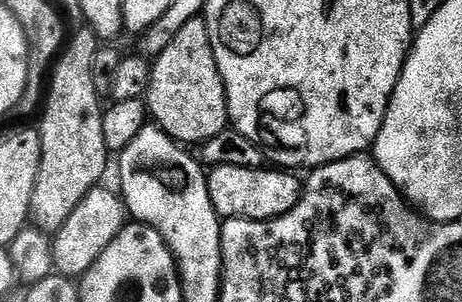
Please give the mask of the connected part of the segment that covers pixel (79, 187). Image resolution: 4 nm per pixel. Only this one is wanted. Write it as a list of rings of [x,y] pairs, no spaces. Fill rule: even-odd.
[[[83,26],[72,40],[70,37],[66,41],[49,76],[49,87],[41,108],[43,121],[37,124],[41,138],[41,166],[33,186],[29,217],[30,223],[46,234],[59,232],[61,226],[65,226],[65,218],[77,210],[81,198],[104,183],[109,157],[102,130],[105,108],[103,104],[99,105],[101,94],[93,82],[93,58],[100,47],[99,37],[90,27]]]

